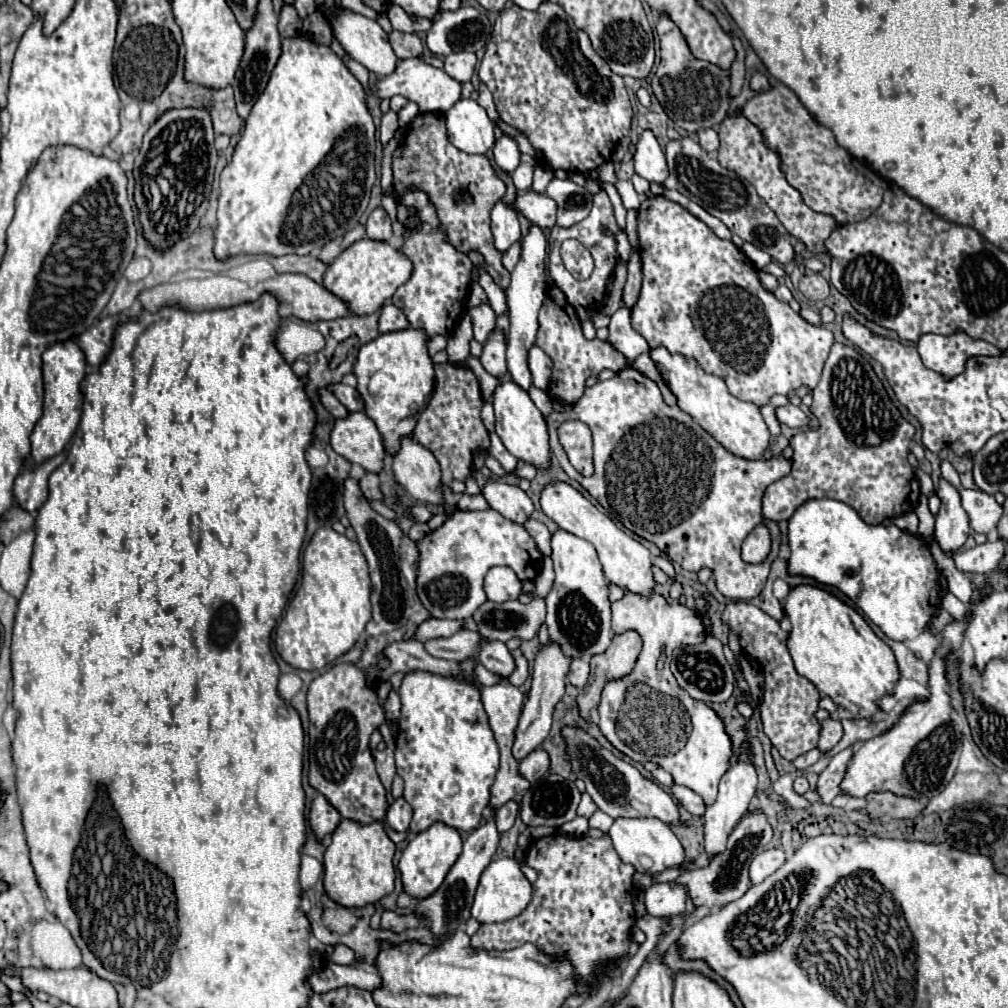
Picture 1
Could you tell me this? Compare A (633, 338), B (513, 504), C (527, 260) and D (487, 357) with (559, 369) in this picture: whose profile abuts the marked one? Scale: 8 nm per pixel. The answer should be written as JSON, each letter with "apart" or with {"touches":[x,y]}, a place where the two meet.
{"A":{"touches":[618,351]},"B":"apart","C":{"touches":[538,314]},"D":"apart"}

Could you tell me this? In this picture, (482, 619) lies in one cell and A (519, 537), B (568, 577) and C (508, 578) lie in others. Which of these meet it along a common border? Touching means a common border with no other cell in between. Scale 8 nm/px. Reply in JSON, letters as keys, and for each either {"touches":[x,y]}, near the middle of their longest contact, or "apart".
{"A":{"touches":[477,607]},"B":{"touches":[546,610]},"C":{"touches":[500,602]}}

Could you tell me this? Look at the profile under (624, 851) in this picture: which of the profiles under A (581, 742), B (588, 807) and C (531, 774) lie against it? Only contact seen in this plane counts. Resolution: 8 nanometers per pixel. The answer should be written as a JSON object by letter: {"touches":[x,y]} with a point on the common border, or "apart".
{"A":{"touches":[643,816]},"B":"apart","C":"apart"}

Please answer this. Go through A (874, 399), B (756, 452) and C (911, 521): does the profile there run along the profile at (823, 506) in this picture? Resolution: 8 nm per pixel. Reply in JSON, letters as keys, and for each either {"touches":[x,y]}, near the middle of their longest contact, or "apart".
{"A":{"touches":[841,502]},"B":"apart","C":{"touches":[902,530]}}

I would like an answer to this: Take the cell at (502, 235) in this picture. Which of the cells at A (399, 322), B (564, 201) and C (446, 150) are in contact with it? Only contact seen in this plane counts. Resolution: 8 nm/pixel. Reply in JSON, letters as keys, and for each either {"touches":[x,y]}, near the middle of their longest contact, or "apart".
{"A":"apart","B":"apart","C":{"touches":[491,229]}}

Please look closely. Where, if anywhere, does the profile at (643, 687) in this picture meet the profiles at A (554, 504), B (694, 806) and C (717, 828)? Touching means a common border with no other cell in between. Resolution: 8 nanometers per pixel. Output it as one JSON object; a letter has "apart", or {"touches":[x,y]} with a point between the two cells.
{"A":{"touches":[638,592]},"B":{"touches":[693,792]},"C":{"touches":[719,783]}}

